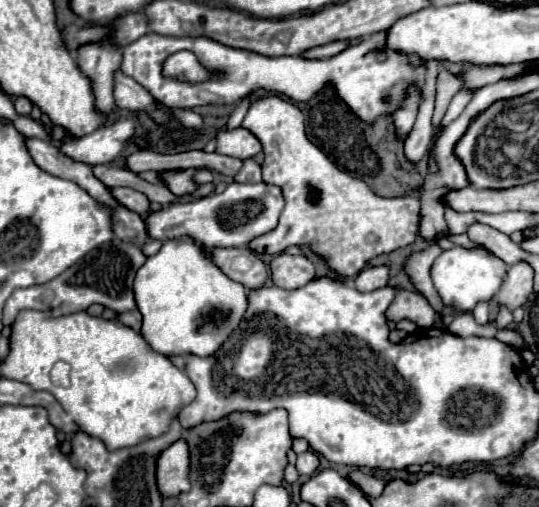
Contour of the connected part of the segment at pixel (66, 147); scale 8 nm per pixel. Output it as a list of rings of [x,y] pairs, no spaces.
[[[119,118],[115,124],[103,126],[89,136],[61,140],[59,152],[71,158],[73,162],[83,162],[87,166],[109,164],[123,152],[135,130],[135,118]]]

